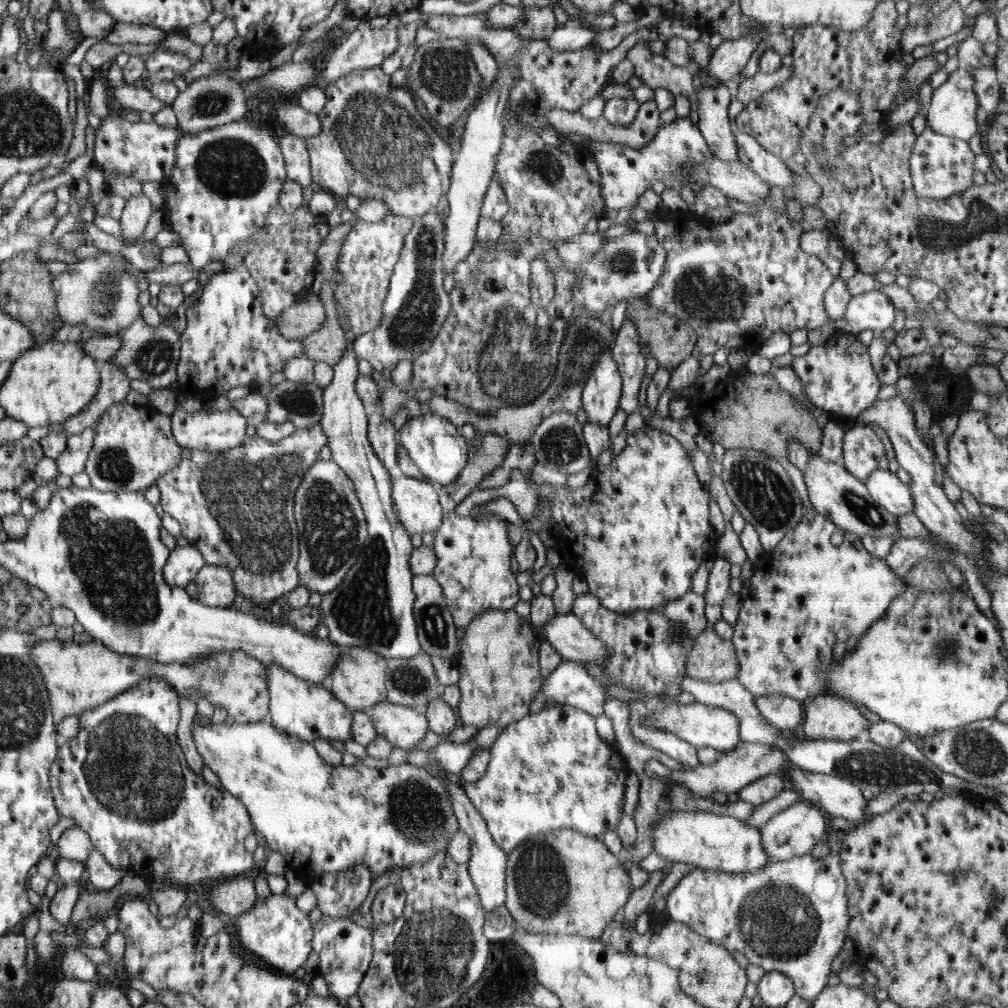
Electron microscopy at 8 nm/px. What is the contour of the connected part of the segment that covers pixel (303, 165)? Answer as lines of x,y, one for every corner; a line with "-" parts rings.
280,133
278,144
282,147
282,154
285,154
290,180
300,184
302,188
311,185
313,176
311,175
310,155
304,140
294,135
284,136

